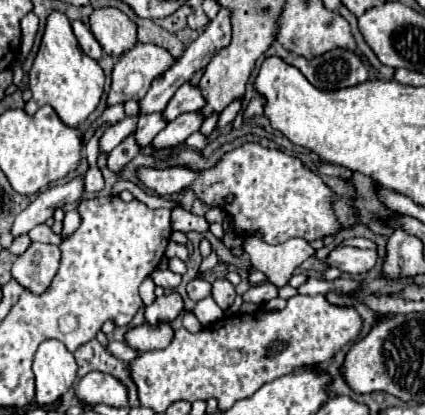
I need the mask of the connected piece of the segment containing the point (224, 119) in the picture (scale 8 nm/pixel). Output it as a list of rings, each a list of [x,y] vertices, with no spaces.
[[[236,100],[236,102],[232,102],[222,114],[220,114],[220,118],[218,118],[218,122],[216,122],[216,130],[222,130],[226,124],[232,124],[232,120],[234,120],[234,116],[240,112],[240,100]]]

